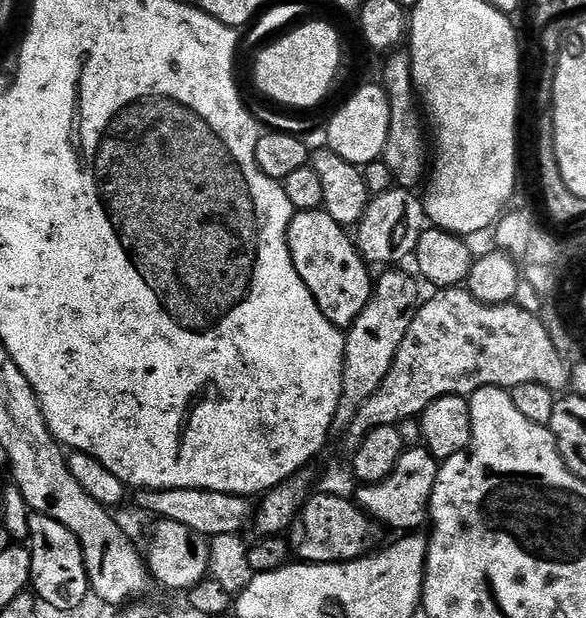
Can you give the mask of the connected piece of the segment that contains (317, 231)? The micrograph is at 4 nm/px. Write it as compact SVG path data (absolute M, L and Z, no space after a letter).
M323 208L295 212L286 232L296 275L300 275L308 291L312 291L312 299L316 299L316 307L320 307L324 319L343 331L360 319L360 311L368 307L375 283L375 278L370 277L371 266L359 251L355 238L346 233L349 232L344 226L336 223L336 219L332 219Z

